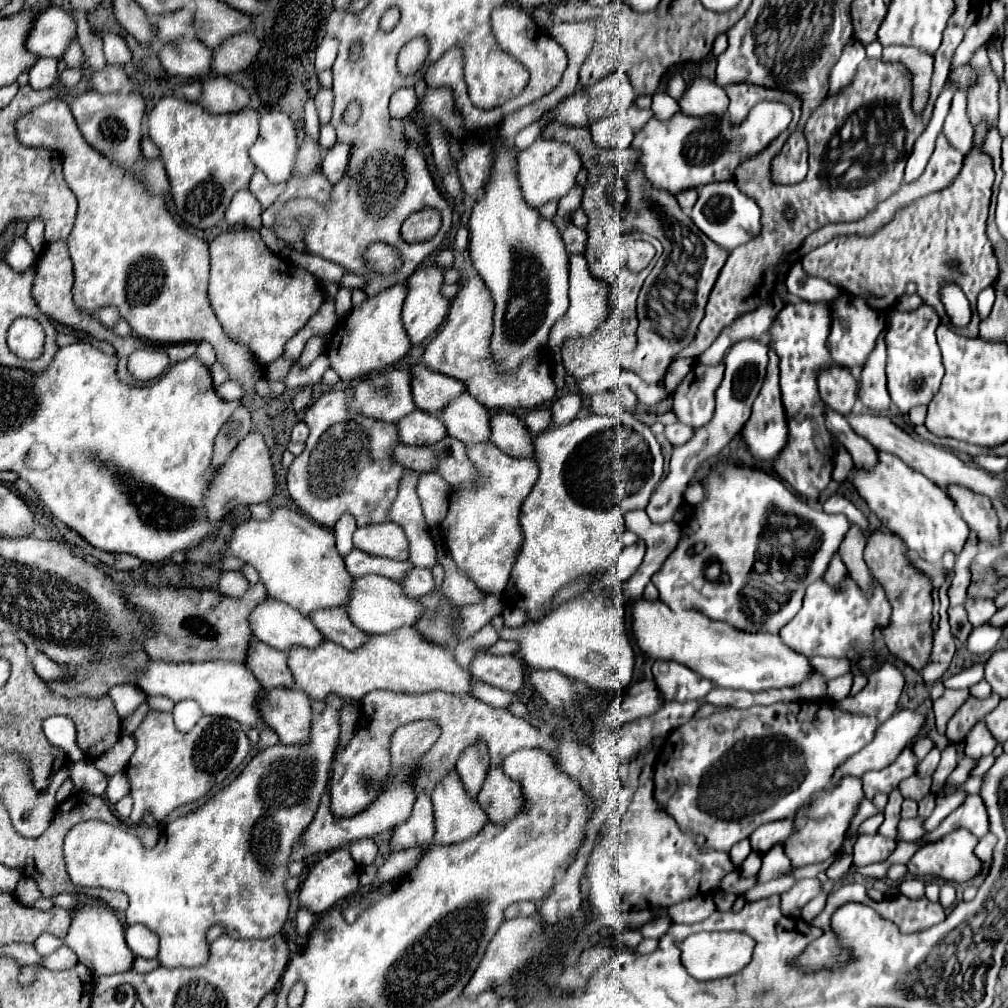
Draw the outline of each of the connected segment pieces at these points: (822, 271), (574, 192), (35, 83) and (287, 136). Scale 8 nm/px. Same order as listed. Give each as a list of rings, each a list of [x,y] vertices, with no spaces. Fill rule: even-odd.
[[[971,155],[965,159],[961,173],[955,183],[939,193],[931,193],[913,205],[901,209],[893,221],[871,237],[835,237],[829,243],[813,249],[801,257],[801,265],[807,275],[821,277],[849,295],[863,297],[867,305],[875,311],[887,311],[903,295],[909,281],[917,283],[917,293],[925,304],[937,309],[941,321],[955,333],[963,337],[979,335],[979,315],[977,315],[977,295],[991,287],[999,275],[997,257],[985,235],[987,209],[991,203],[991,185],[993,185],[993,167],[989,157]],[[941,207],[941,209],[937,209]],[[957,259],[961,263],[961,275],[951,273],[945,263]],[[945,283],[955,283],[963,289],[971,303],[971,321],[965,327],[955,327],[943,303],[939,301],[939,289]]]
[[[573,185],[573,189],[563,197],[563,199],[559,199],[559,209],[557,209],[557,215],[555,215],[555,223],[557,225],[561,225],[563,223],[563,219],[571,213],[571,211],[575,211],[575,209],[579,209],[579,205],[581,205],[581,199],[583,199],[583,191],[585,191],[585,185]]]
[[[39,59],[33,69],[29,71],[29,85],[33,89],[51,87],[57,81],[57,61],[55,59]]]
[[[273,111],[261,117],[261,131],[253,147],[249,149],[251,161],[261,169],[269,181],[285,183],[295,165],[297,155],[297,131],[289,115]]]

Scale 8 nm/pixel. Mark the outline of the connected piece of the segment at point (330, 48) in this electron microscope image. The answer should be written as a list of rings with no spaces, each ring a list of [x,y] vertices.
[[[325,37],[320,41],[316,49],[314,63],[317,73],[323,69],[331,68],[336,59],[338,47],[339,41],[333,37]]]

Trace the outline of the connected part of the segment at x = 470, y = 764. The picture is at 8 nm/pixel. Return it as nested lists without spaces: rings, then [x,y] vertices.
[[[481,741],[477,745],[473,745],[473,749],[465,749],[465,757],[461,757],[461,761],[457,761],[457,775],[461,777],[461,783],[465,787],[465,791],[477,799],[477,793],[481,791],[487,771],[489,771],[489,755],[485,745],[481,745]]]

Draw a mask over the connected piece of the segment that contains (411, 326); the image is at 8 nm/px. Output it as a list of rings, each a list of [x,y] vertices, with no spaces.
[[[435,265],[419,269],[407,279],[409,297],[403,305],[403,325],[413,345],[433,337],[447,315],[449,301],[441,297],[441,285],[443,269]]]

